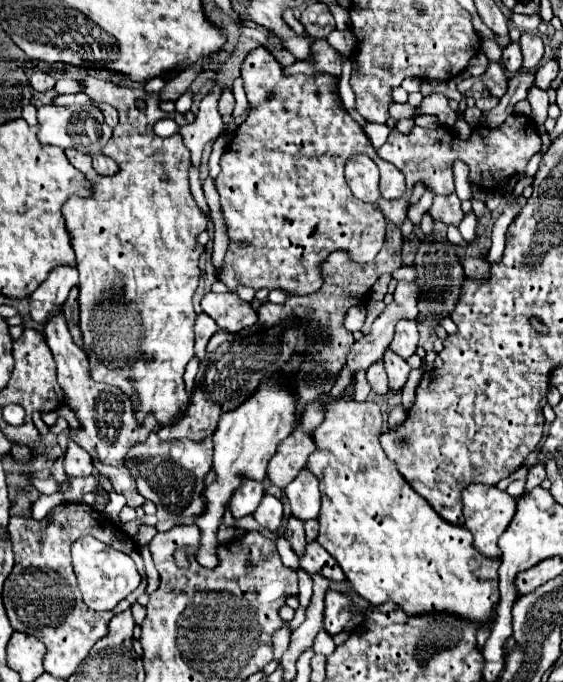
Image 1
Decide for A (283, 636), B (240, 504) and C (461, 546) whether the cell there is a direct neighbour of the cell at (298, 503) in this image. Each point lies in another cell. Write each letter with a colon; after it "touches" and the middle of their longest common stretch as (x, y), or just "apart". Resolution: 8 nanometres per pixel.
A: apart
B: apart
C: touches (318, 488)

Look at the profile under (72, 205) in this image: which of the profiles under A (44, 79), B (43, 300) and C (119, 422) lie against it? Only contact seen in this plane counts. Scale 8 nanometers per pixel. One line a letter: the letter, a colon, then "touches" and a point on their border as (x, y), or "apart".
A: apart
B: touches (78, 274)
C: touches (117, 387)

